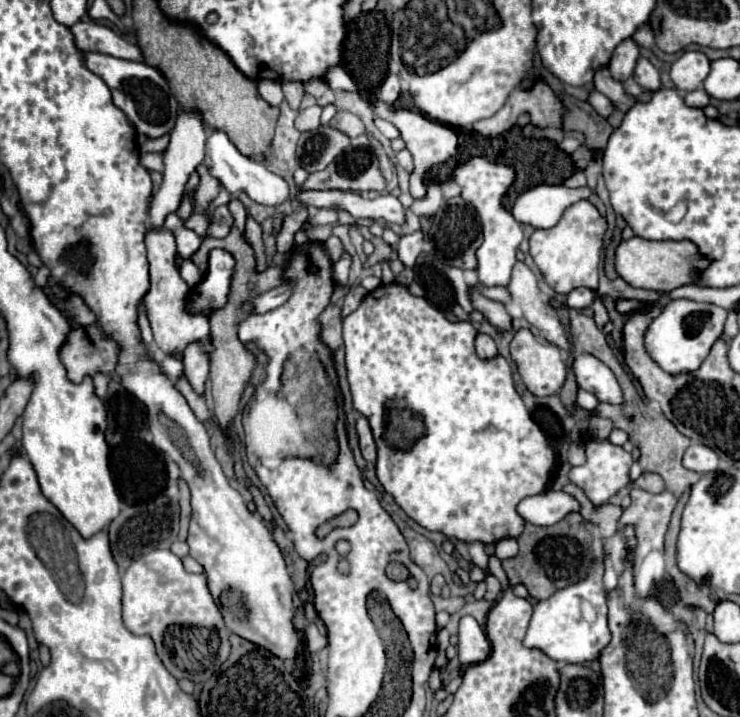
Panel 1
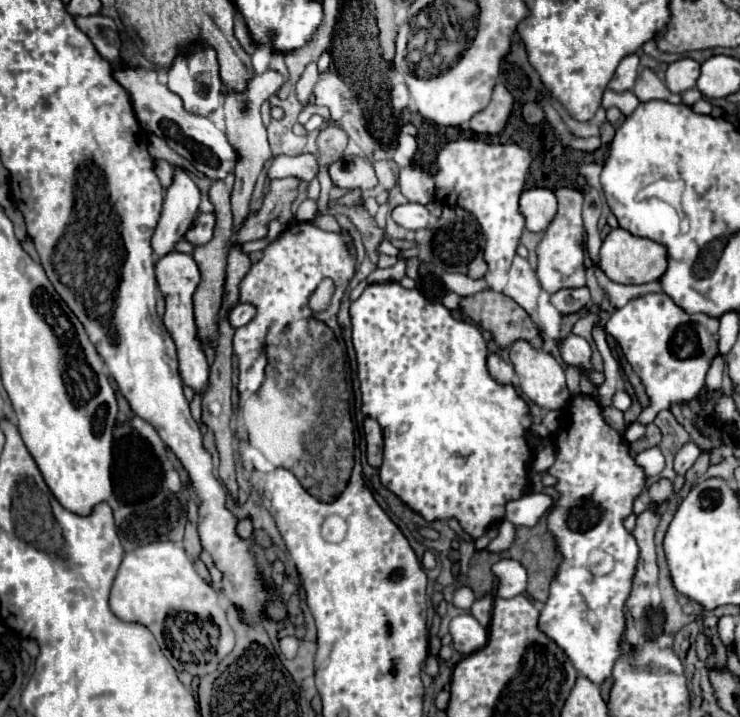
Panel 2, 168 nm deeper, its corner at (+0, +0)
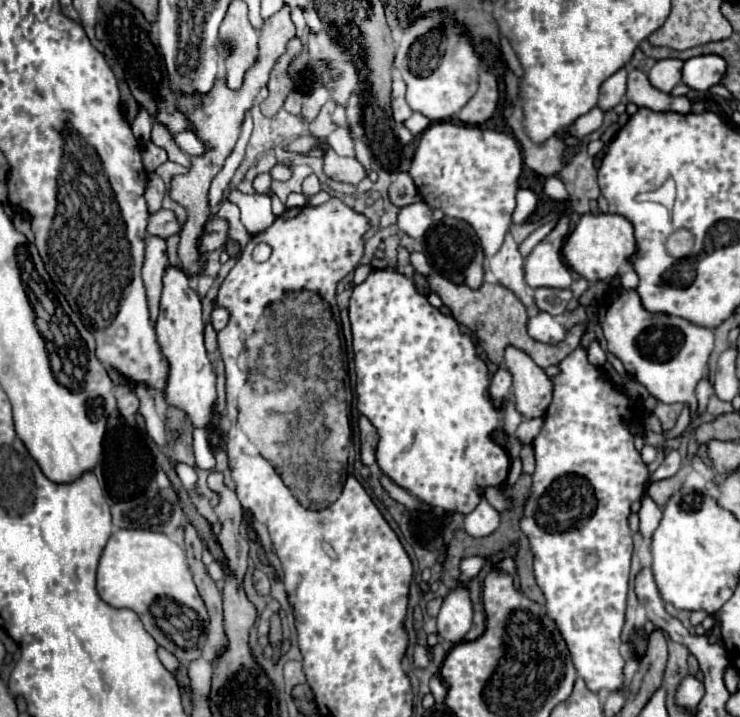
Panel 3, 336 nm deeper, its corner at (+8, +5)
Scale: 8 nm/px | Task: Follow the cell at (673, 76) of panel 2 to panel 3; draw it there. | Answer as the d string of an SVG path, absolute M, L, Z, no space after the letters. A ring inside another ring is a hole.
M658 60L648 78L650 84L660 92L670 92L682 80L682 60Z

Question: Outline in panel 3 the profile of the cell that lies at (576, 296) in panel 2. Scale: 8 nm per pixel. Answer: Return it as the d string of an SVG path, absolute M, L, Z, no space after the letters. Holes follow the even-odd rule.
M536 288L536 306L552 316L558 316L566 310L568 302L572 298L570 290L558 290L558 288Z

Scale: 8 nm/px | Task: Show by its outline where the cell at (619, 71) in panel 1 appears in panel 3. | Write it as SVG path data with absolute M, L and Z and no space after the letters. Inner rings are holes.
M626 68L618 70L618 74L610 76L602 88L600 88L600 100L598 100L598 108L608 112L612 110L616 104L620 104L624 100L626 94Z

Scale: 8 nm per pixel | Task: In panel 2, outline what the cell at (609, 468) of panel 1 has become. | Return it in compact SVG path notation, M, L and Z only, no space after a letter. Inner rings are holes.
M576 395L576 397L572 397L570 403L568 403L568 407L562 411L562 427L560 427L560 429L562 429L562 431L558 433L558 439L556 439L556 449L558 449L556 463L548 469L548 473L550 473L552 477L558 479L556 489L560 491L560 499L558 499L558 501L554 503L554 507L550 509L550 515L548 515L548 529L550 529L550 531L554 533L554 537L558 539L558 547L560 547L564 559L562 559L562 567L558 569L556 579L554 579L552 585L550 585L550 597L548 597L548 601L546 601L546 605L544 605L542 613L540 613L538 629L540 629L546 637L550 637L550 639L552 639L552 641L554 641L554 643L568 655L568 659L574 663L574 667L578 669L580 675L586 675L590 681L594 681L594 683L600 685L606 677L610 677L610 673L612 673L612 665L614 665L614 661L616 661L618 655L620 655L620 647L618 647L618 645L620 645L620 641L622 641L622 637L624 637L624 629L626 629L626 619L624 619L626 597L628 597L628 593L630 593L632 577L634 577L636 561L638 561L638 545L636 545L634 537L624 529L622 519L628 517L628 515L632 513L632 501L642 493L646 477L644 477L642 467L638 467L636 461L630 457L630 453L628 453L628 445L624 443L622 435L620 435L616 429L612 429L612 427L604 421L604 417L602 417L602 409L596 405L596 401L594 401L592 397L588 397L588 395Z

